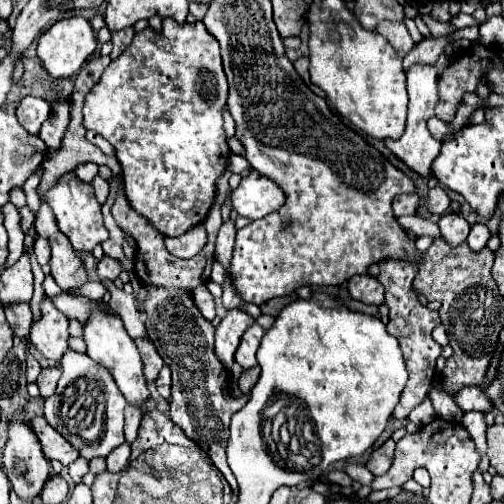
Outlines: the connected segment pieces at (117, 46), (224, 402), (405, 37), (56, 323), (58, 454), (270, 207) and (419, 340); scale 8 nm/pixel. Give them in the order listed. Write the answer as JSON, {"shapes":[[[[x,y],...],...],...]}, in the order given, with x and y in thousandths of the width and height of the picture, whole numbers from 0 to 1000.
{"shapes":[[[[248,56],[248,60],[232,60],[232,63],[224,63],[224,75],[220,75],[220,83],[224,83],[220,115],[224,115],[224,119],[228,119],[228,115],[232,115],[232,111],[260,87],[264,71],[268,71],[268,60],[264,60],[264,56]]],[[[446,337],[435,349],[431,389],[427,389],[423,413],[415,417],[415,429],[403,437],[403,448],[411,456],[411,484],[391,508],[383,508],[375,516],[351,512],[327,496],[323,472],[300,452],[300,444],[284,429],[276,429],[272,421],[260,417],[260,409],[252,405],[248,389],[244,389],[244,377],[236,381],[236,389],[228,397],[220,425],[232,440],[232,448],[248,464],[264,468],[272,480],[268,544],[276,548],[276,556],[284,563],[296,563],[296,587],[288,587],[288,603],[280,603],[284,607],[284,639],[292,647],[296,675],[308,683],[312,698],[319,702],[319,710],[327,714],[327,722],[339,730],[339,742],[343,742],[335,825],[355,849],[363,849],[363,857],[379,873],[387,873],[415,901],[419,917],[435,929],[435,937],[454,956],[462,984],[470,984],[470,956],[466,956],[462,937],[450,925],[446,885],[450,885],[450,869],[454,869],[458,825],[486,806],[490,790],[458,790],[458,782],[450,774],[454,738],[438,722],[438,714],[431,714],[431,706],[423,698],[427,647],[399,627],[395,611],[387,611],[387,603],[383,603],[383,583],[379,583],[379,571],[387,571],[391,563],[407,563],[415,556],[415,544],[419,544],[419,524],[423,524],[423,508],[427,508],[427,476],[431,476],[431,460],[442,444],[438,413],[442,413],[446,393],[458,385],[454,349],[458,349],[458,337]]],[[[760,40],[760,44],[748,52],[748,63],[752,63],[756,71],[764,71],[796,111],[804,111],[804,107],[819,95],[815,67],[812,67],[812,60],[808,60],[808,52],[804,52],[800,44]]],[[[85,587],[81,595],[81,627],[65,635],[58,675],[62,683],[97,714],[121,714],[125,698],[133,694],[137,671],[137,639],[125,619],[117,619],[101,591]]],[[[73,825],[62,833],[62,845],[85,885],[85,901],[97,913],[117,913],[125,925],[137,925],[145,913],[157,909],[153,889],[145,889],[145,881],[137,881],[93,833],[89,825]]],[[[502,337],[494,349],[478,353],[478,365],[458,385],[458,401],[474,429],[510,437],[550,417],[565,401],[565,389],[546,361]]],[[[764,516],[764,520],[752,520],[752,528],[756,528],[756,544],[748,552],[764,567],[764,607],[772,611],[768,659],[780,663],[792,675],[800,706],[804,706],[804,722],[808,722],[808,734],[812,734],[808,766],[796,782],[788,810],[780,813],[780,825],[784,829],[808,829],[812,817],[839,798],[839,790],[847,786],[851,766],[859,758],[863,714],[875,706],[875,687],[859,675],[855,659],[859,659],[863,647],[875,643],[875,631],[871,631],[871,619],[851,615],[847,607],[839,607],[827,595],[827,583],[819,579],[819,552],[827,544],[827,532],[819,532],[819,524],[812,524],[812,520],[788,524],[788,516]]]]}

